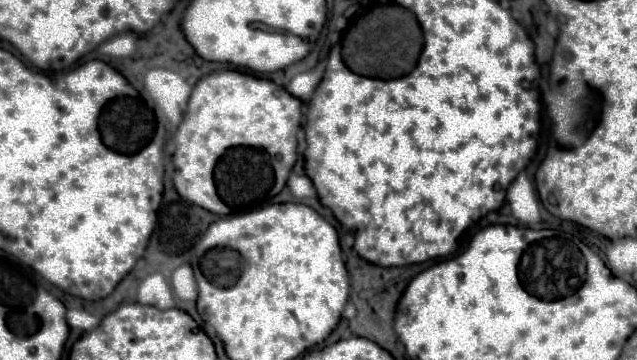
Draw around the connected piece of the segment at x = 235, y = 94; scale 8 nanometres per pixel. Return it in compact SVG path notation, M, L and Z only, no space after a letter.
M230 69L204 76L194 86L184 120L174 134L174 162L178 168L174 176L176 192L192 204L198 204L200 208L220 216L246 214L270 204L270 200L284 188L286 178L296 162L296 134L300 128L300 120L302 102L290 96L282 86L274 84L272 80Z

